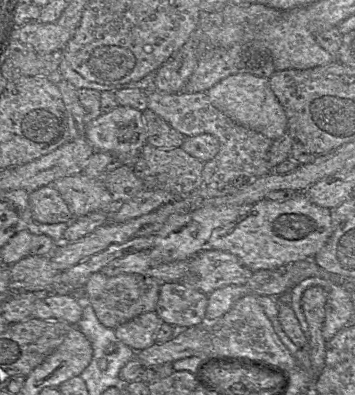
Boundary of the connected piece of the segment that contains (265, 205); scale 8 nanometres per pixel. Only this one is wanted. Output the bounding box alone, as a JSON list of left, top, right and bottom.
[207,192,332,271]

